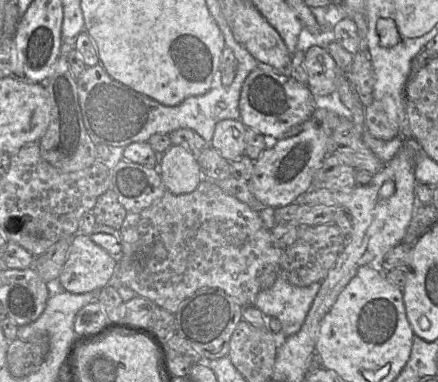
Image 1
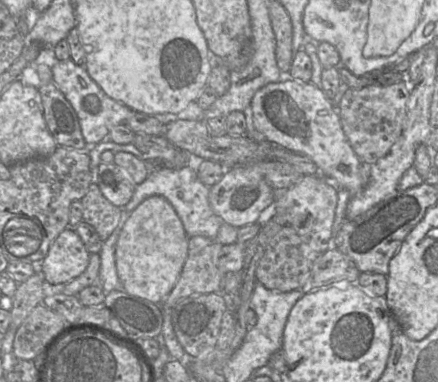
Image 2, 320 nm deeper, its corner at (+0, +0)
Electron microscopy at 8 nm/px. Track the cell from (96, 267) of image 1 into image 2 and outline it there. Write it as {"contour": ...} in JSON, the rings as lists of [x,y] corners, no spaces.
{"contour":[[[67,227],[52,242],[48,254],[36,266],[47,284],[65,284],[85,271],[89,258],[90,253],[75,229]]]}

